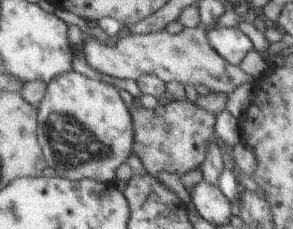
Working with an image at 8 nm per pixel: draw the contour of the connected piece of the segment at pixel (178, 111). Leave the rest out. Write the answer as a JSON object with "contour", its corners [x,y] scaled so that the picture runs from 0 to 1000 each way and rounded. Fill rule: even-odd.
{"contour":[[[628,432],[529,472],[451,459],[447,502],[461,533],[461,677],[498,755],[594,755],[614,773],[642,742],[686,734],[703,642],[730,624],[730,498]]]}

